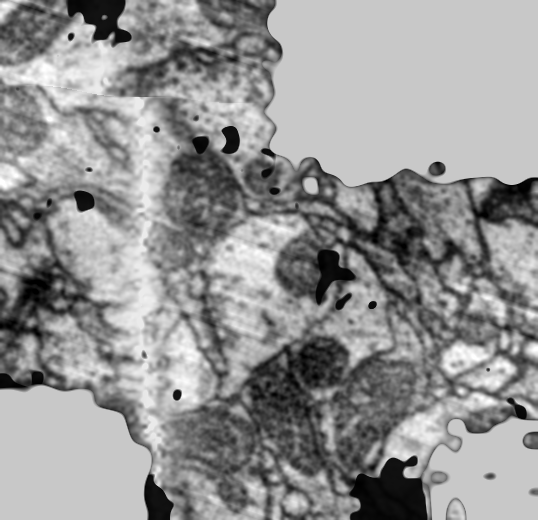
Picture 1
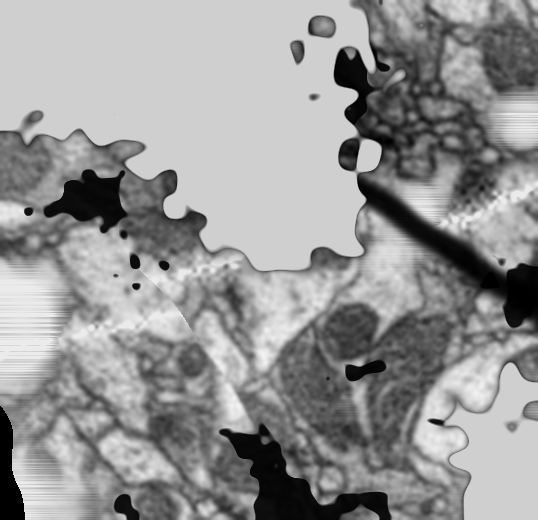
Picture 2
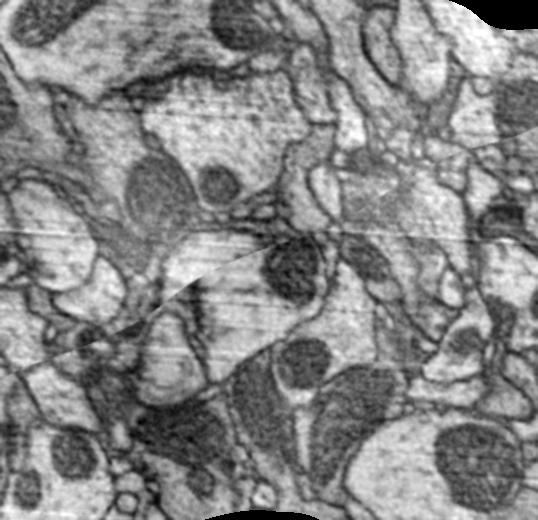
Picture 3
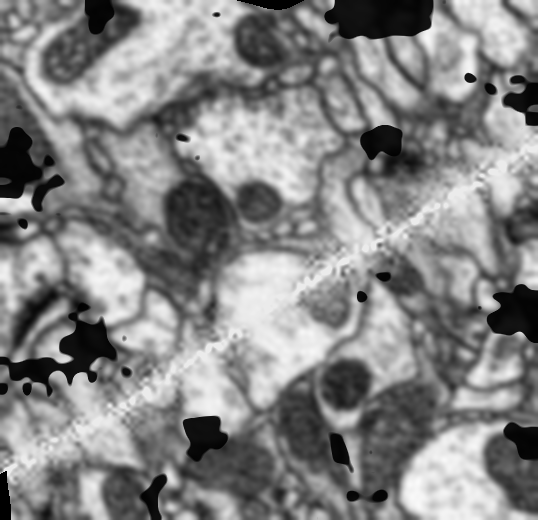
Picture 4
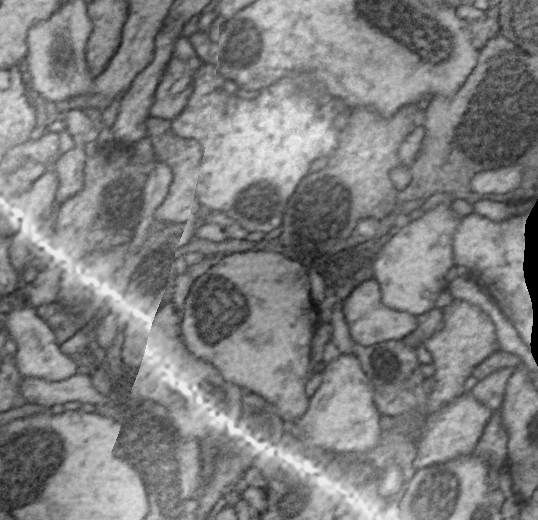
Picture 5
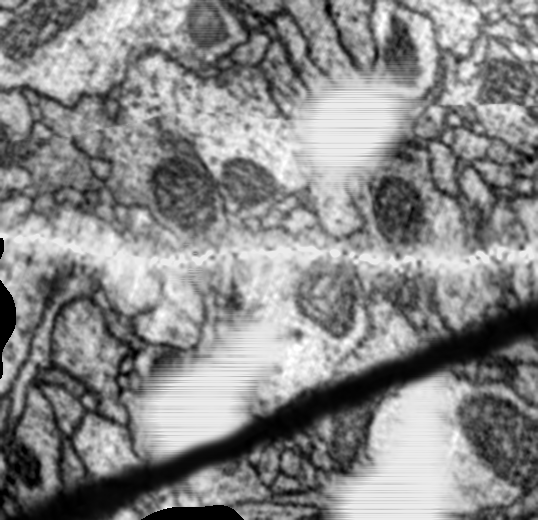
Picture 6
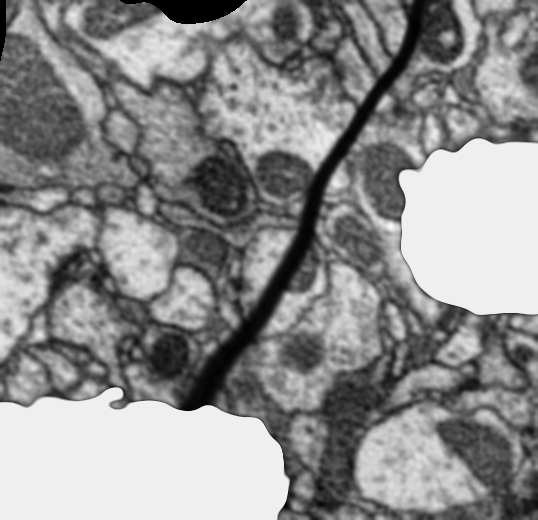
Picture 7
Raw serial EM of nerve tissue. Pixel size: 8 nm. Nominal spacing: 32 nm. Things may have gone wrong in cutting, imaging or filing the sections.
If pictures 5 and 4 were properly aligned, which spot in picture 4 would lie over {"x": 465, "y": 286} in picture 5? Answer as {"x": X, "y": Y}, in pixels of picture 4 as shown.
{"x": 58, "y": 304}

